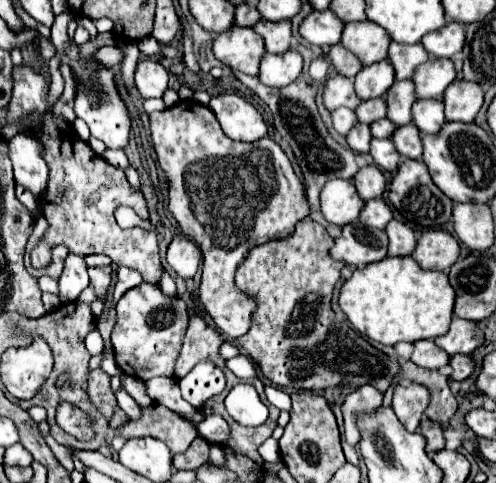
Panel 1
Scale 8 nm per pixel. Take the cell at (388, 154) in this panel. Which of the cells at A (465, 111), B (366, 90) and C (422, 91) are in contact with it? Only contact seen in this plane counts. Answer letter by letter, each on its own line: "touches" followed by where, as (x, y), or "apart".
A: apart
B: apart
C: apart

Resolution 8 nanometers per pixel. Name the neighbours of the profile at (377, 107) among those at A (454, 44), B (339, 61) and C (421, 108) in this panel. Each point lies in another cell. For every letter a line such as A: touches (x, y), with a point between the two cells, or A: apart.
A: apart
B: apart
C: apart

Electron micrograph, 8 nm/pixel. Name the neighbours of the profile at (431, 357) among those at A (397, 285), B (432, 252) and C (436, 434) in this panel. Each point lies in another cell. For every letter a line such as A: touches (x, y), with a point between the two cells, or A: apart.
A: touches (423, 339)
B: apart
C: apart

